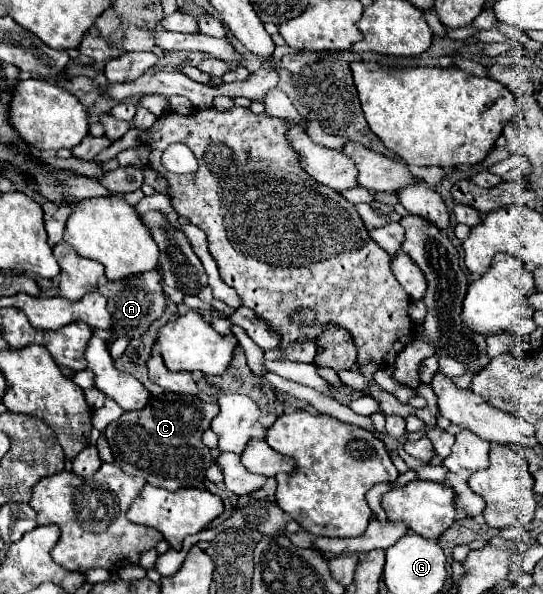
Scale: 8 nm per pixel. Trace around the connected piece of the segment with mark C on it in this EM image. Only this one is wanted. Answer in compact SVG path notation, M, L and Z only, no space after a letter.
M163 393L151 397L139 411L123 413L115 423L109 423L105 437L111 445L115 463L129 475L143 477L153 487L165 487L169 491L205 485L205 469L211 465L211 451L201 445L203 431L219 413L217 401L201 395Z

